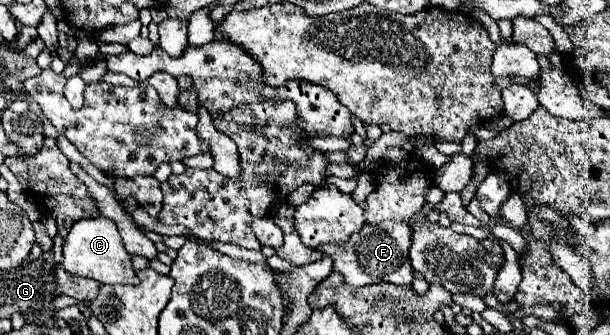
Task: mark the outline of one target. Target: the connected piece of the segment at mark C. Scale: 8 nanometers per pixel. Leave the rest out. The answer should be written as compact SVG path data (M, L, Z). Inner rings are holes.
M107 217L79 219L79 221L73 223L73 227L71 227L71 231L65 239L63 263L61 265L71 275L89 277L89 279L97 281L99 285L109 285L109 283L137 285L139 283L139 279L133 271L133 265L131 265L131 255L125 251L115 223Z

